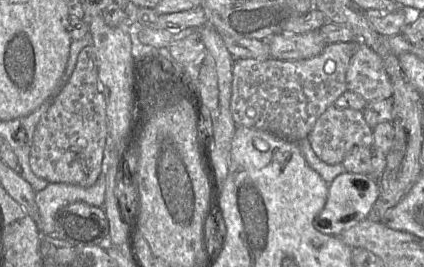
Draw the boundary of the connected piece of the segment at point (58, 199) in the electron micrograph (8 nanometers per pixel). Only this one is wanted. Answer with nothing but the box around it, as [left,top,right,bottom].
[35,172,107,235]

